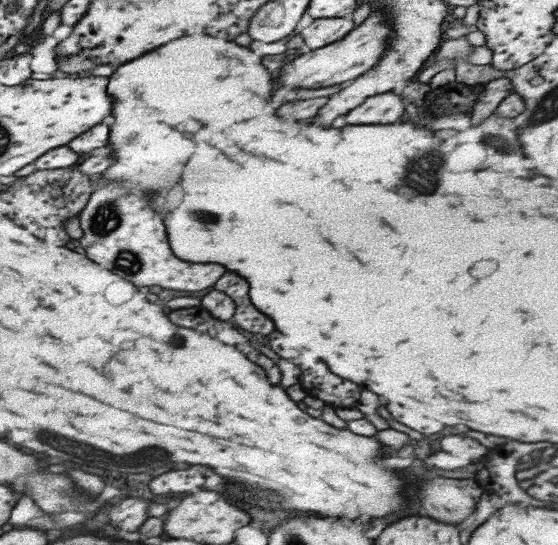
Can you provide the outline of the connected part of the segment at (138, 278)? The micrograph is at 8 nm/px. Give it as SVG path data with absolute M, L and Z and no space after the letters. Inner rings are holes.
M109 182L90 195L79 223L83 236L78 242L90 260L112 270L136 286L160 286L168 290L200 292L218 282L224 274L218 264L186 264L172 256L168 235L158 212L152 210L151 194L134 194L121 182Z

